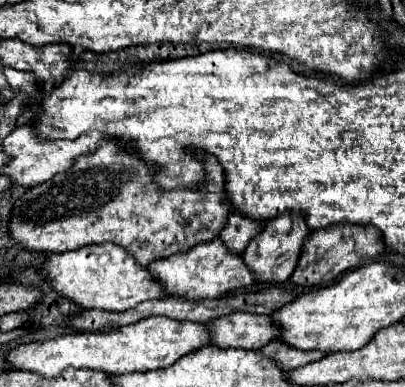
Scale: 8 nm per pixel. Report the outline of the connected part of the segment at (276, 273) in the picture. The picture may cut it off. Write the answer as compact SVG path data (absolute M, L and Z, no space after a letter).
M284 213L284 215L280 215L280 219L270 219L266 223L264 231L248 243L242 257L260 283L286 283L298 263L304 239L310 233L312 231L308 231L308 227L304 227L304 219L300 219L300 215Z

